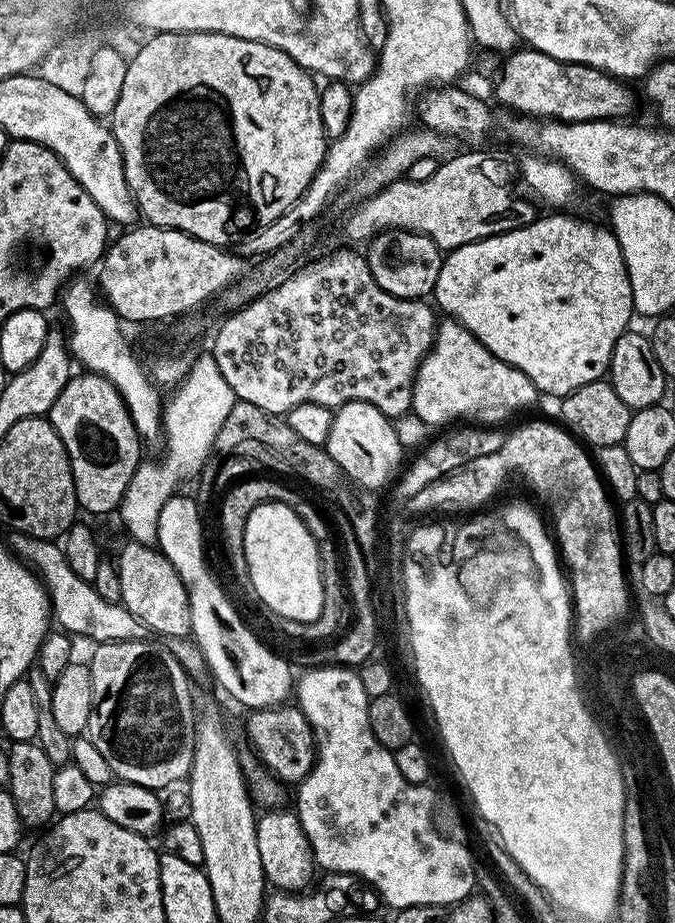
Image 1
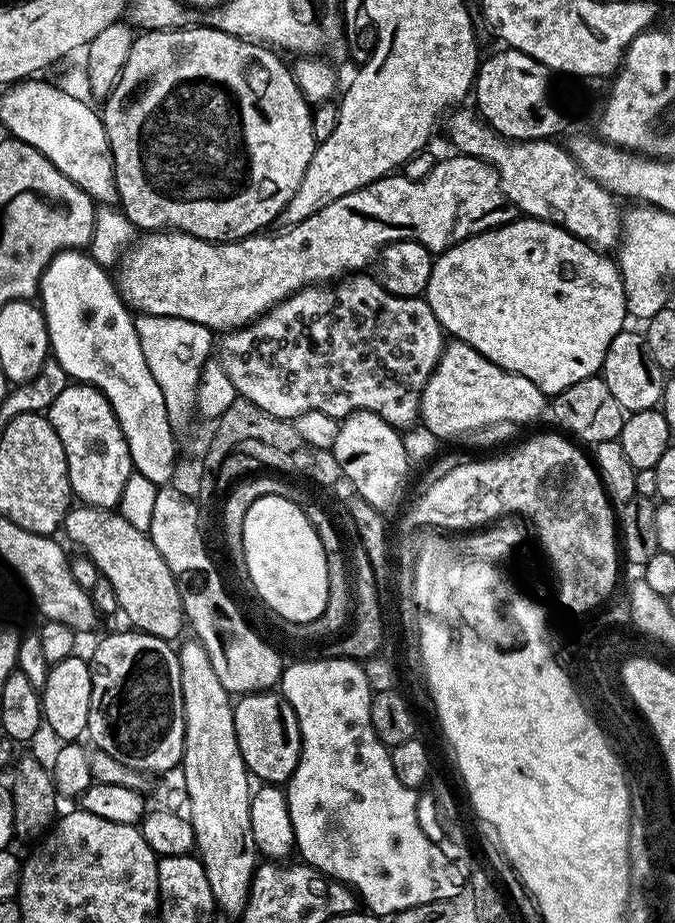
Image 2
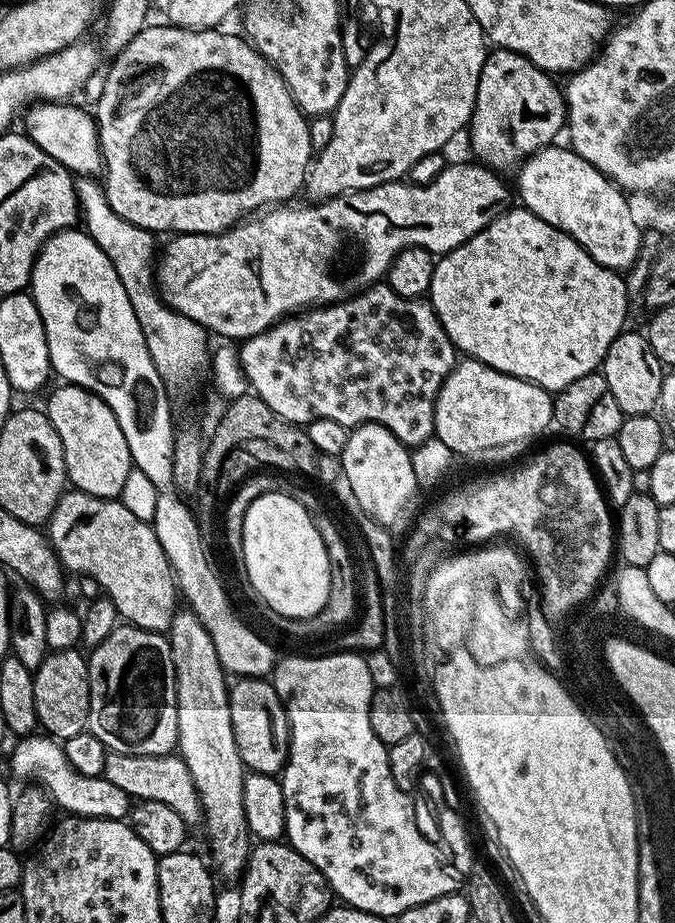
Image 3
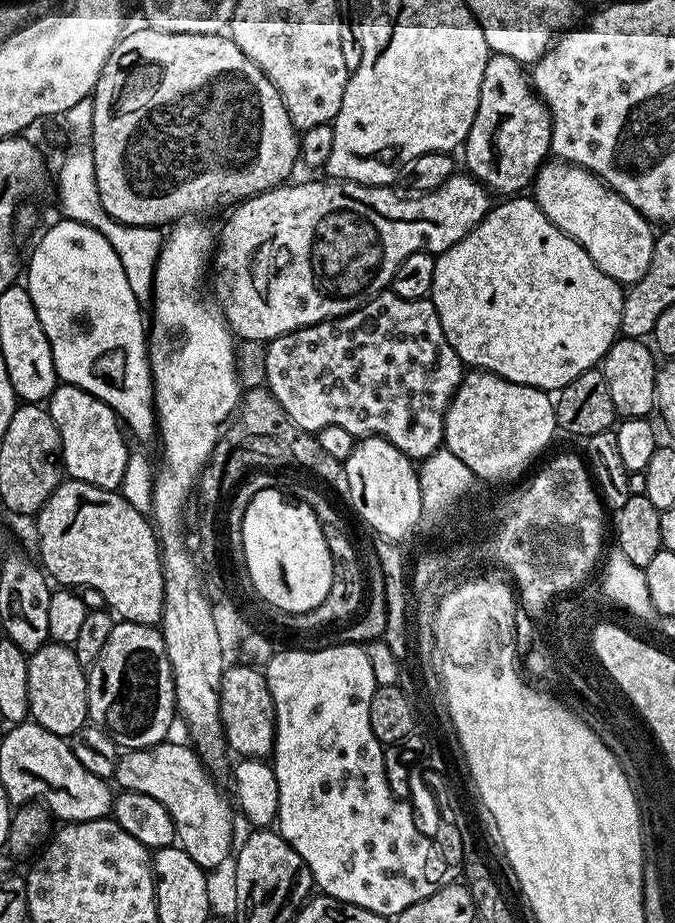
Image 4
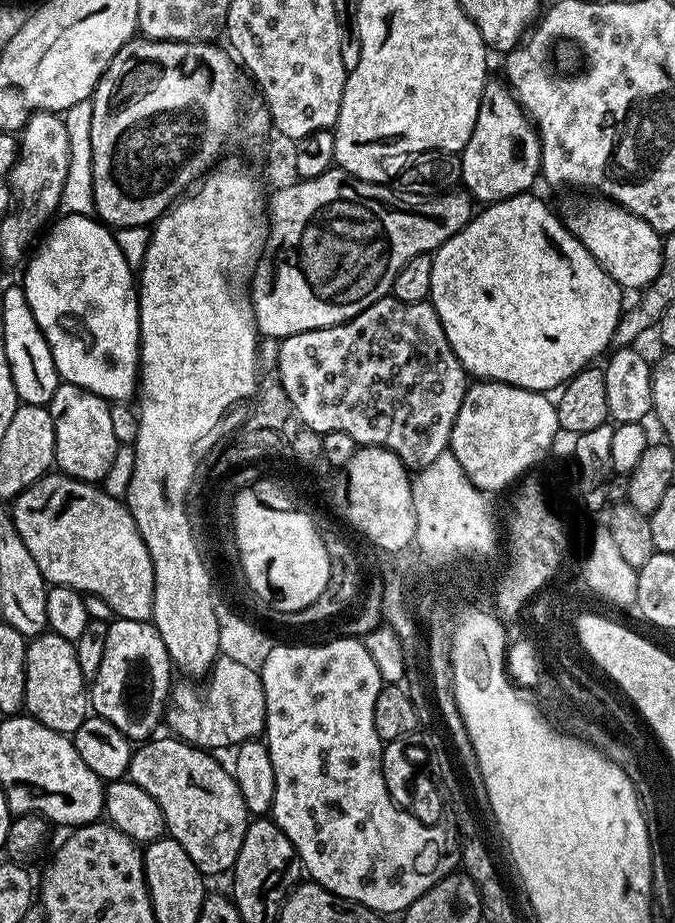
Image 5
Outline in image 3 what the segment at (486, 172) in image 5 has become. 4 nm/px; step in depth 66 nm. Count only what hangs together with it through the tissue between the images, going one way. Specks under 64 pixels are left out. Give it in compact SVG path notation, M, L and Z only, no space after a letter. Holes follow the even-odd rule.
M496 48L485 55L470 121L472 152L476 155L473 157L479 163L500 174L511 173L565 131L568 109L564 93L561 85L552 80L555 79L549 73L517 52Z

